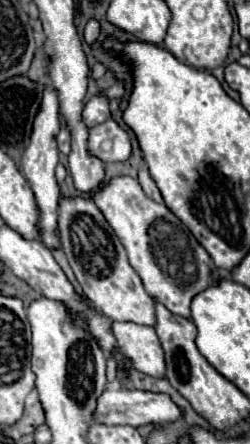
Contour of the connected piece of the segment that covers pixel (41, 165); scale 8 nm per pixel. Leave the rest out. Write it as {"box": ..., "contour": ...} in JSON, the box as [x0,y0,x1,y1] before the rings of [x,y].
{"box":[23,86,61,248],"contour":[[[47,86],[43,90],[43,98],[41,98],[41,106],[35,114],[33,120],[33,130],[31,130],[31,142],[23,152],[23,176],[27,178],[27,182],[33,188],[37,206],[41,210],[41,218],[39,218],[39,230],[41,230],[41,240],[45,246],[55,248],[59,246],[59,238],[55,236],[55,228],[57,228],[57,202],[59,202],[59,184],[55,180],[55,166],[59,160],[59,150],[57,150],[57,142],[55,142],[55,134],[61,130],[61,120],[59,120],[59,96],[55,92],[55,88]]]}

